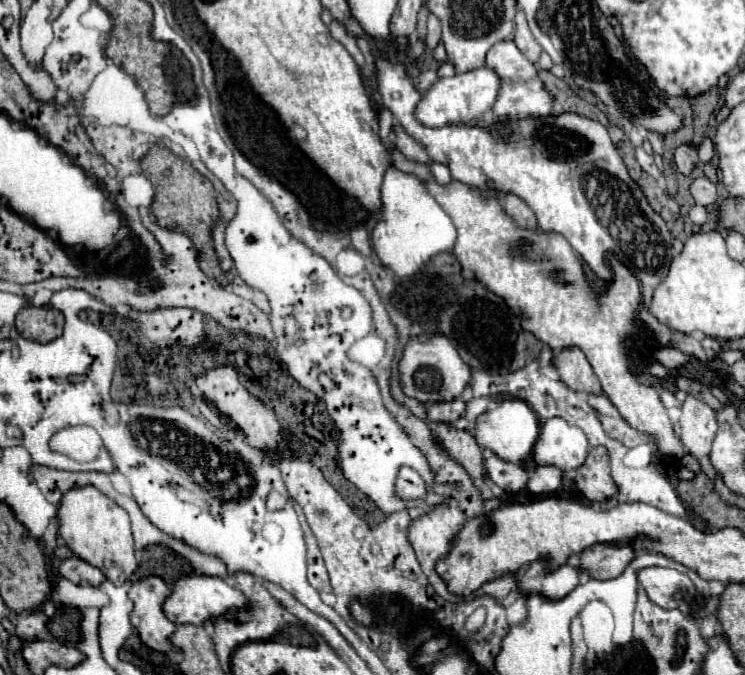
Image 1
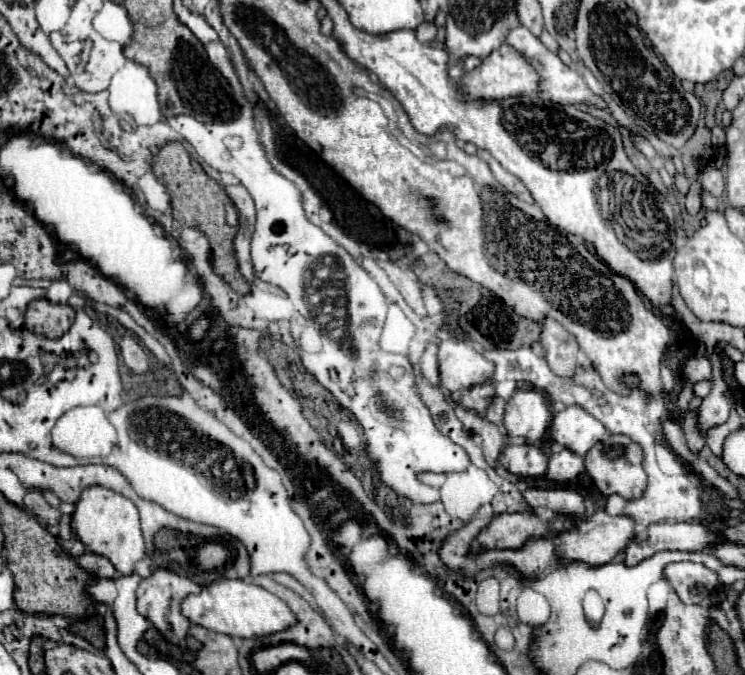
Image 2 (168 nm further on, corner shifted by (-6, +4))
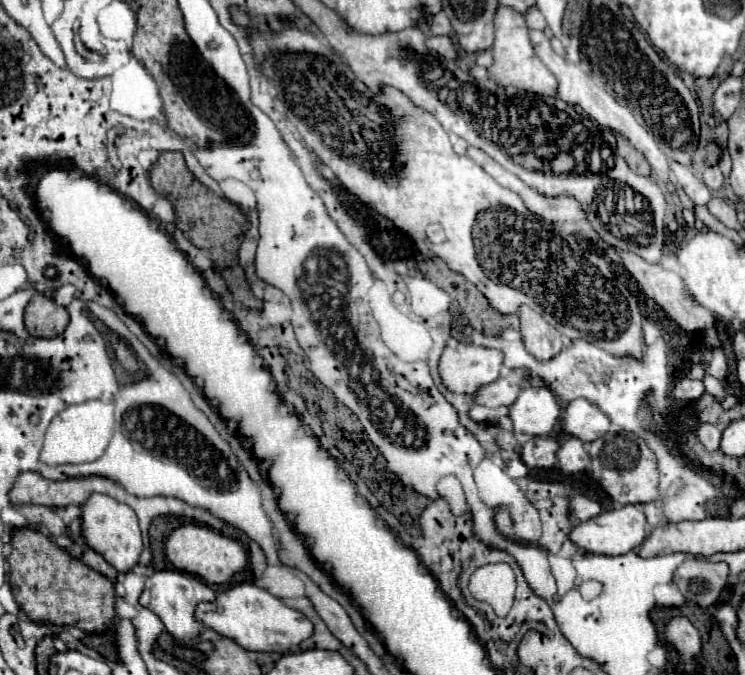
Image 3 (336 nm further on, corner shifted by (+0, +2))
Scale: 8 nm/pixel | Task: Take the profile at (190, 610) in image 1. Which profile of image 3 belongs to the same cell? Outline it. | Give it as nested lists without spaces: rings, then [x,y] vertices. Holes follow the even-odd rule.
[[[242,583],[228,591],[222,591],[214,603],[200,603],[196,607],[196,619],[220,635],[236,641],[246,651],[274,651],[292,653],[306,641],[314,625],[300,611],[286,607],[278,597],[254,583]]]

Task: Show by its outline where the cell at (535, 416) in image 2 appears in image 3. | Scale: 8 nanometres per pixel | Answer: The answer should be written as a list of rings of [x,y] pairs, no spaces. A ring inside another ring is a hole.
[[[526,387],[510,407],[514,431],[528,435],[550,435],[560,419],[562,407],[558,397],[546,387]]]

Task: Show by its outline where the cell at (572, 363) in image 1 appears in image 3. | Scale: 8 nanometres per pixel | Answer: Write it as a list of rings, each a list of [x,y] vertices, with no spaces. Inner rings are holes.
[[[528,305],[520,307],[520,333],[528,353],[532,353],[538,361],[554,357],[564,347],[562,335]]]

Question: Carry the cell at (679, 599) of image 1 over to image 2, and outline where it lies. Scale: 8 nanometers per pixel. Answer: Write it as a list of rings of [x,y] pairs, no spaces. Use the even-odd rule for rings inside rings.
[[[670,563],[666,565],[664,579],[682,599],[682,603],[704,603],[710,599],[718,583],[716,573],[698,563]]]

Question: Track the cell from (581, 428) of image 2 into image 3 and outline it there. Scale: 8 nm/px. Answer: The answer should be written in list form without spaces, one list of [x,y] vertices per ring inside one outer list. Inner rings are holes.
[[[574,399],[564,411],[564,431],[582,439],[596,441],[610,427],[610,419],[588,399]]]

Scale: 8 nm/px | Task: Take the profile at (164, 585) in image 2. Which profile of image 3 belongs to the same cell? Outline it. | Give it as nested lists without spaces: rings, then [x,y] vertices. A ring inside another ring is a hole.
[[[156,571],[154,575],[150,575],[146,579],[146,585],[144,585],[144,591],[140,595],[140,605],[150,609],[152,613],[156,613],[166,631],[182,645],[188,645],[188,647],[194,647],[194,649],[200,649],[204,653],[210,653],[212,651],[212,643],[208,641],[200,641],[200,643],[194,643],[194,637],[200,635],[202,631],[202,623],[194,617],[194,609],[200,601],[214,601],[216,599],[216,593],[204,585],[200,579],[192,577],[190,573],[182,573],[182,571]]]

